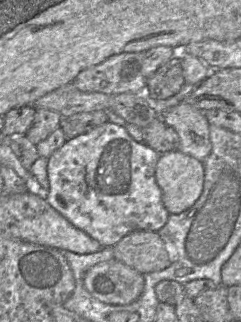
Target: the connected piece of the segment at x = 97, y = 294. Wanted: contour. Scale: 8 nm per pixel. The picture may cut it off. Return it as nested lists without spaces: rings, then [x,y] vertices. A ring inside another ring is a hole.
[[[111,259],[92,266],[84,275],[84,286],[99,301],[110,305],[129,305],[144,289],[143,274]]]

